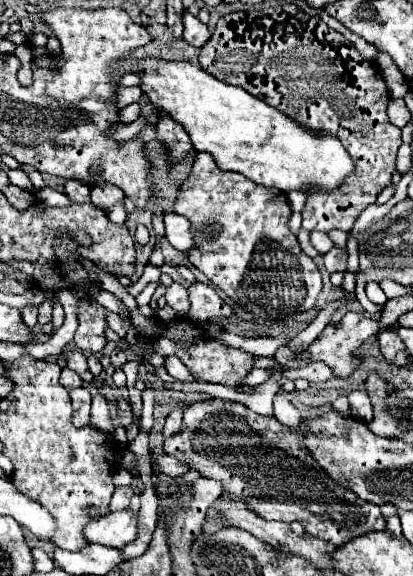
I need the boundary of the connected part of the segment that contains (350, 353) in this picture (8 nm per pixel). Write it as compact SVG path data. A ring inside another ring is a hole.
M345 313L341 317L341 321L337 325L327 325L325 331L307 347L309 355L311 355L311 361L323 361L325 365L331 367L333 371L333 377L339 377L339 379L347 379L363 361L363 355L359 353L361 351L361 345L365 343L365 339L373 337L379 333L379 323L361 315L361 313Z

